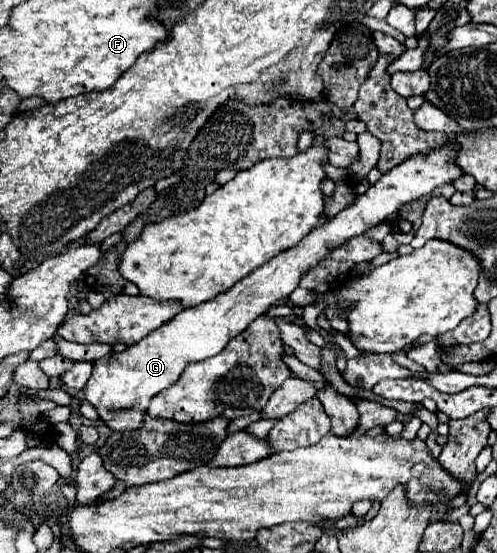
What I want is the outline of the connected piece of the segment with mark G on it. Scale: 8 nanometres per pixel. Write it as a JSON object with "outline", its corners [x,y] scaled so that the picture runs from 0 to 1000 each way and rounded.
{"outline":[[[911,257],[903,264],[879,268],[879,275],[863,275],[859,282],[839,278],[815,289],[815,297],[803,297],[787,311],[771,315],[767,325],[751,333],[730,354],[718,354],[714,369],[682,383],[674,394],[654,398],[598,445],[565,456],[561,463],[541,470],[541,477],[529,477],[529,485],[505,492],[505,499],[473,514],[465,528],[433,535],[433,542],[400,550],[400,557],[372,557],[360,568],[352,568],[336,586],[308,597],[300,608],[260,626],[256,633],[223,637],[191,651],[187,676],[175,698],[167,702],[171,723],[191,734],[199,756],[227,781],[280,778],[288,770],[292,759],[288,752],[308,716],[352,694],[368,669],[376,665],[376,658],[404,655],[412,647],[441,640],[457,626],[457,618],[485,604],[517,571],[533,568],[561,542],[581,539],[581,532],[598,521],[610,492],[634,481],[666,448],[694,441],[702,430],[738,420],[775,394],[787,394],[795,383],[803,383],[807,373],[859,354],[879,336],[891,336],[924,322],[932,311],[915,297],[920,268],[924,264]]]}

